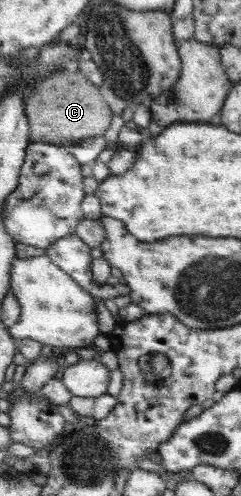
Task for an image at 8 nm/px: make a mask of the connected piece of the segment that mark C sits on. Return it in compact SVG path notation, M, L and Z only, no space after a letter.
M81 70L54 71L42 79L35 90L36 94L25 103L32 140L68 147L85 138L103 135L110 128L114 112L100 96L98 86L94 86Z

